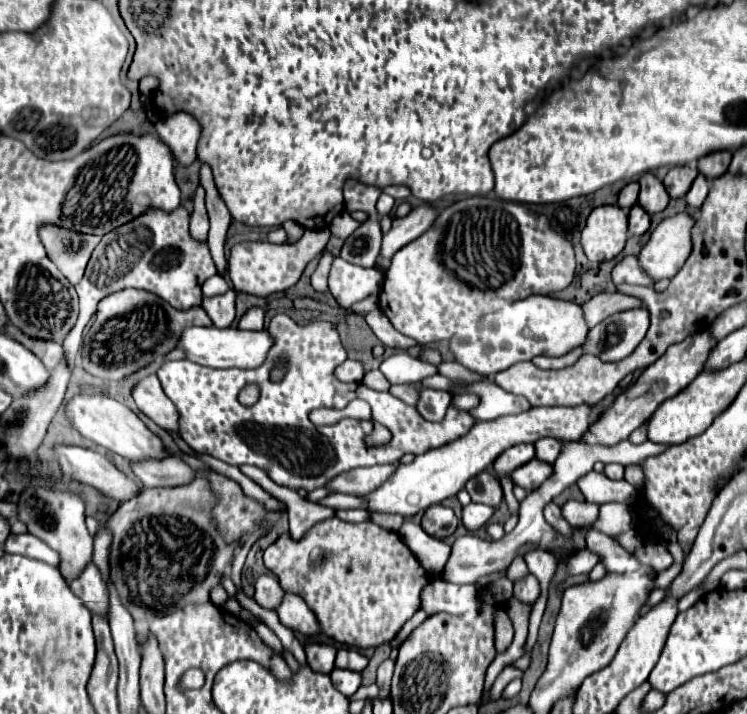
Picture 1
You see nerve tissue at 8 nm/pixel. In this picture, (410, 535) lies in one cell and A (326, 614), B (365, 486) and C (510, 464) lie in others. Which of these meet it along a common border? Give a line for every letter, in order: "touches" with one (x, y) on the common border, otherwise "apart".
A: touches (412, 552)
B: apart
C: apart

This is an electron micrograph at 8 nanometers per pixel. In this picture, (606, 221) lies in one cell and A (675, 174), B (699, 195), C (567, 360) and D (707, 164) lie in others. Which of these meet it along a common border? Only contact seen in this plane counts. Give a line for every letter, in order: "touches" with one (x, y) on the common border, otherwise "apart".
A: apart
B: apart
C: apart
D: apart

